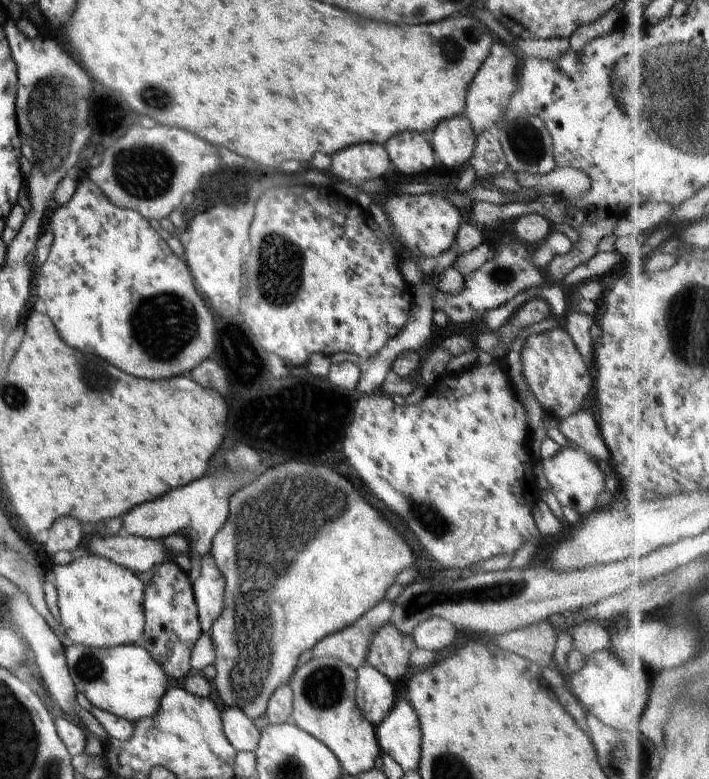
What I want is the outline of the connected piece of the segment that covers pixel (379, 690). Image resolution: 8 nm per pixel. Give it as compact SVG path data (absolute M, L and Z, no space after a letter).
M368 664L356 669L355 701L364 718L375 728L391 713L397 701L394 686Z

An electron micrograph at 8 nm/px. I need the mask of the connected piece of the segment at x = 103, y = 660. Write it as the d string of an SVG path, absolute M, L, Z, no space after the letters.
M140 644L118 645L115 647L85 647L72 645L65 648L67 667L77 692L82 692L92 705L135 723L156 714L160 700L170 687L168 678L157 660Z

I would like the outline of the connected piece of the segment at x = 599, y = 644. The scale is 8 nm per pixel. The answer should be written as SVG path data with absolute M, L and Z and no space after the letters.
M588 619L574 626L570 634L573 638L573 648L585 656L596 651L608 651L611 648L612 634L608 634L600 624L590 622Z

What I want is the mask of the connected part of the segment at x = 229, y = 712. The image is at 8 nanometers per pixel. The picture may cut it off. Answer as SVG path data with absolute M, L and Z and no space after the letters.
M226 707L221 712L221 721L228 742L237 752L255 752L259 743L259 731L241 708Z

